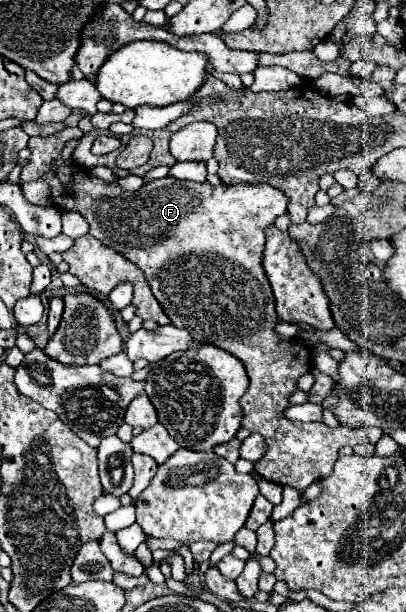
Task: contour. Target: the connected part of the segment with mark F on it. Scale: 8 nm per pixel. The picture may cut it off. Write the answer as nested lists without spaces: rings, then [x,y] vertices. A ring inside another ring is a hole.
[[[79,127],[65,128],[50,136],[37,136],[29,140],[31,158],[29,164],[21,170],[21,182],[31,180],[47,180],[51,188],[51,196],[55,206],[63,210],[79,210],[85,218],[89,218],[91,234],[97,236],[105,246],[121,252],[131,262],[135,262],[143,272],[151,290],[165,314],[175,326],[185,328],[195,342],[213,344],[225,348],[235,358],[245,364],[249,374],[249,390],[241,398],[243,406],[243,428],[249,432],[257,432],[267,440],[267,454],[255,462],[257,474],[265,480],[271,480],[281,486],[291,486],[299,494],[307,490],[315,480],[331,474],[333,464],[339,458],[339,448],[367,444],[367,428],[349,428],[337,426],[331,428],[327,424],[315,422],[295,422],[285,418],[285,410],[291,406],[289,396],[297,390],[297,380],[311,370],[311,350],[305,340],[297,342],[297,338],[281,338],[275,332],[277,312],[275,312],[275,296],[271,292],[271,284],[267,282],[263,270],[263,250],[265,250],[265,230],[273,224],[275,218],[287,212],[289,198],[269,184],[237,184],[237,186],[211,186],[209,182],[193,182],[193,180],[175,180],[173,176],[163,178],[163,184],[145,184],[139,192],[125,192],[121,188],[107,186],[103,180],[87,176],[87,172],[75,162],[61,162],[59,152],[71,139],[82,137]],[[175,266],[175,282],[165,282],[163,274]]]

